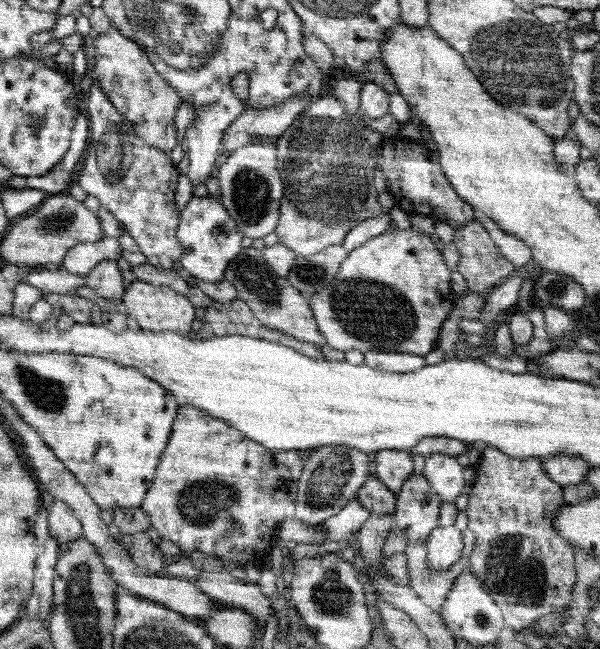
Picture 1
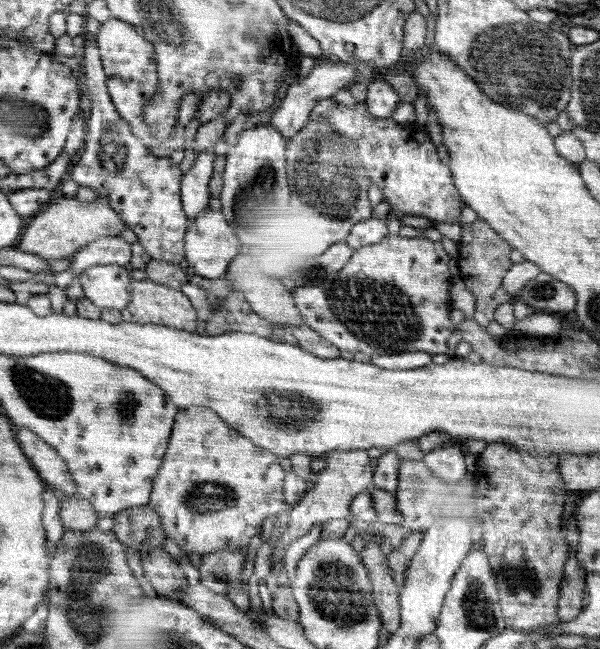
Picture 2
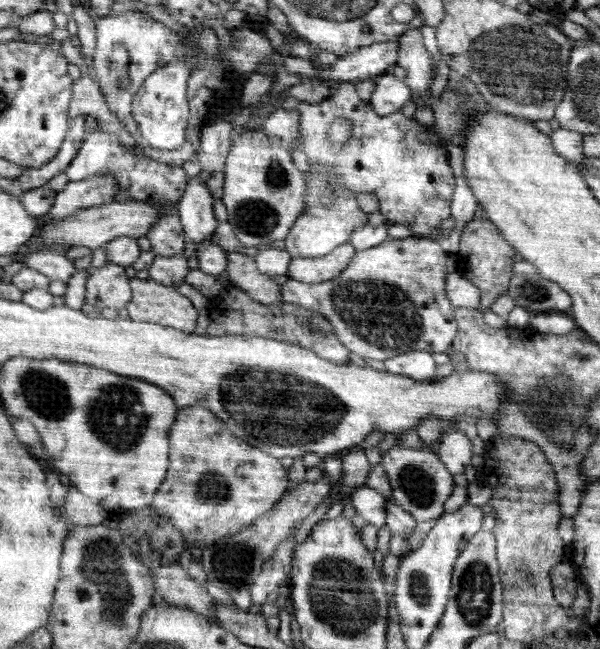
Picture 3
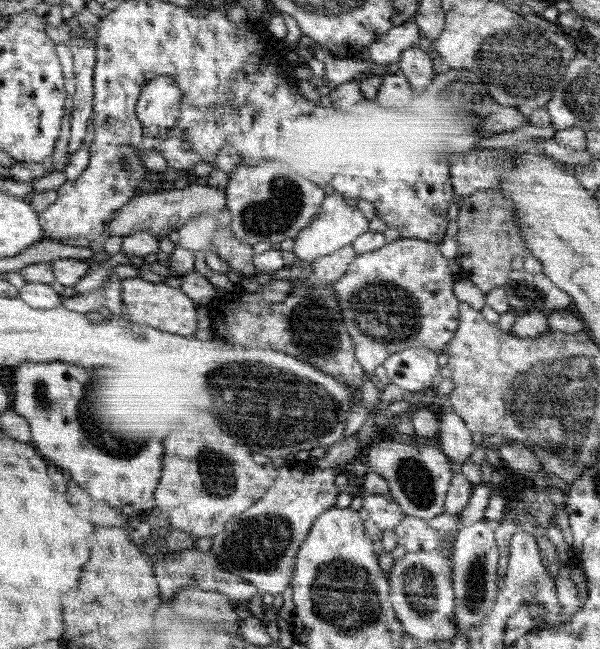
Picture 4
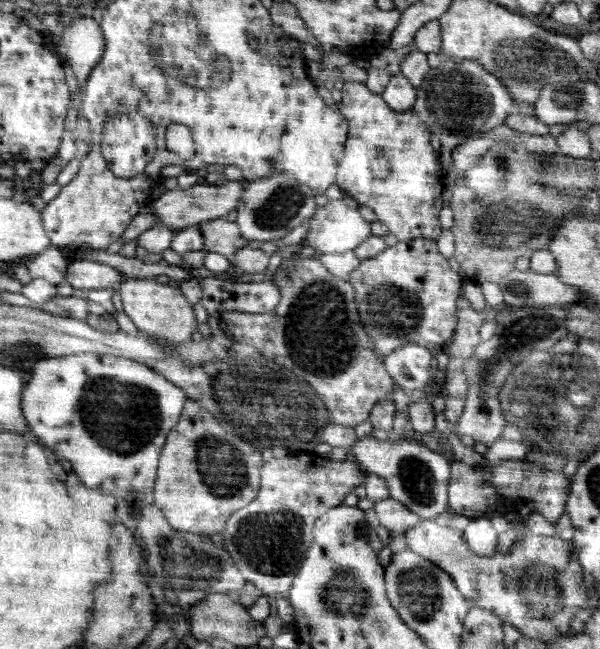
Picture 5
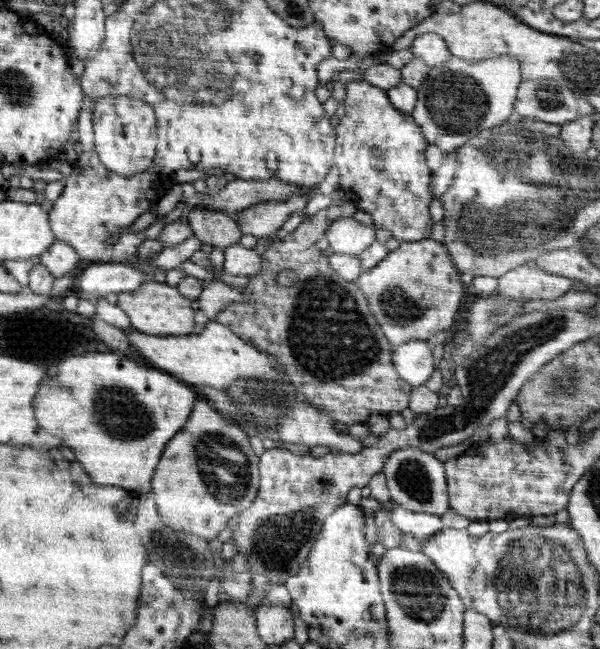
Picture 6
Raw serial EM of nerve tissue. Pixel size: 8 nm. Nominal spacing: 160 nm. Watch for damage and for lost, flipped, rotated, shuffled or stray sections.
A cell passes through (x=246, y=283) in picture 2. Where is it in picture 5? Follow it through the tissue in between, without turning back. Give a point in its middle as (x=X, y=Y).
(x=220, y=235)

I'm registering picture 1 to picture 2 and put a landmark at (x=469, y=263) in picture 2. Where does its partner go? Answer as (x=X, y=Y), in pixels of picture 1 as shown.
(x=469, y=263)

